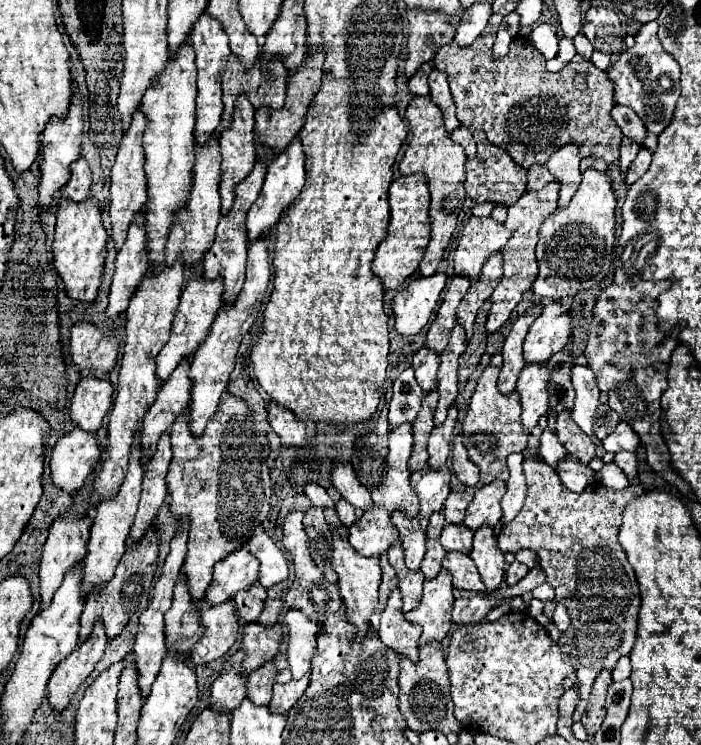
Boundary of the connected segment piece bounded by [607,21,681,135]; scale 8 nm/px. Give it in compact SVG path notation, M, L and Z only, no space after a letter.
M649 21L639 29L635 35L635 47L623 51L619 63L609 67L607 75L615 87L615 103L631 107L643 119L649 133L659 135L671 123L677 99L681 95L679 65L667 51L663 51L661 43L657 41L655 21Z

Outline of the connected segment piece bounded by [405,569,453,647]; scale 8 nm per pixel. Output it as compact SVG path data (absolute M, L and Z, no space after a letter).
M441 569L441 573L423 583L423 597L417 609L405 615L407 621L421 627L421 645L441 643L447 637L451 627L451 609L453 609L453 585L451 573Z

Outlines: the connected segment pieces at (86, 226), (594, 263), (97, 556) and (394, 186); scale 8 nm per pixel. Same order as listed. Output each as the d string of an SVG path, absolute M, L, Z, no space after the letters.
M87 197L83 203L59 199L57 205L57 227L53 241L53 259L57 263L57 273L61 275L67 293L73 293L73 299L95 299L107 253L107 231L101 221L101 207L93 197Z
M587 169L571 203L563 209L557 209L541 225L537 243L539 275L533 281L533 293L557 301L561 297L601 285L601 281L611 273L613 263L615 207L617 201L611 189L611 179L605 173Z
M137 431L135 439L133 439L131 459L129 459L129 471L127 471L127 475L125 475L125 479L119 487L119 493L113 499L101 501L97 505L97 515L93 519L91 539L89 539L89 545L87 545L87 557L83 561L83 575L85 575L83 577L83 593L89 593L93 587L105 585L113 577L115 567L117 567L119 559L123 557L125 541L129 537L129 529L131 529L135 513L137 513L143 473L145 473L145 467L141 463L141 431Z
M419 173L399 177L389 187L389 207L391 219L387 227L387 237L379 243L373 259L373 273L381 279L385 289L397 289L403 281L413 275L419 267L419 261L425 255L429 243L429 189L427 179Z

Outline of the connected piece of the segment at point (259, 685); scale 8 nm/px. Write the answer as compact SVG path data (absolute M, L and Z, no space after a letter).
M273 663L261 665L259 669L251 671L245 683L247 699L255 705L267 705L271 701L271 687L275 683L275 675L277 675L277 669Z

